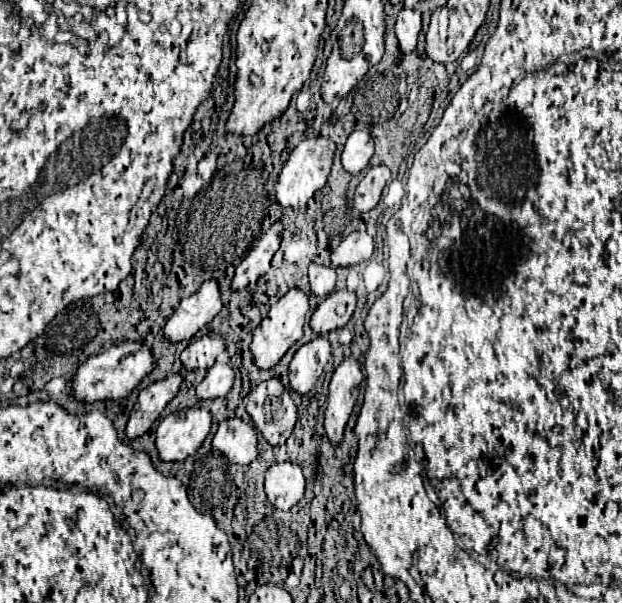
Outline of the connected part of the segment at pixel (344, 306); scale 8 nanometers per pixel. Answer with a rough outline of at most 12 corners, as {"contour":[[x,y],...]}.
{"contour":[[355,292],[329,294],[311,314],[311,330],[325,336],[343,328],[355,310]]}

